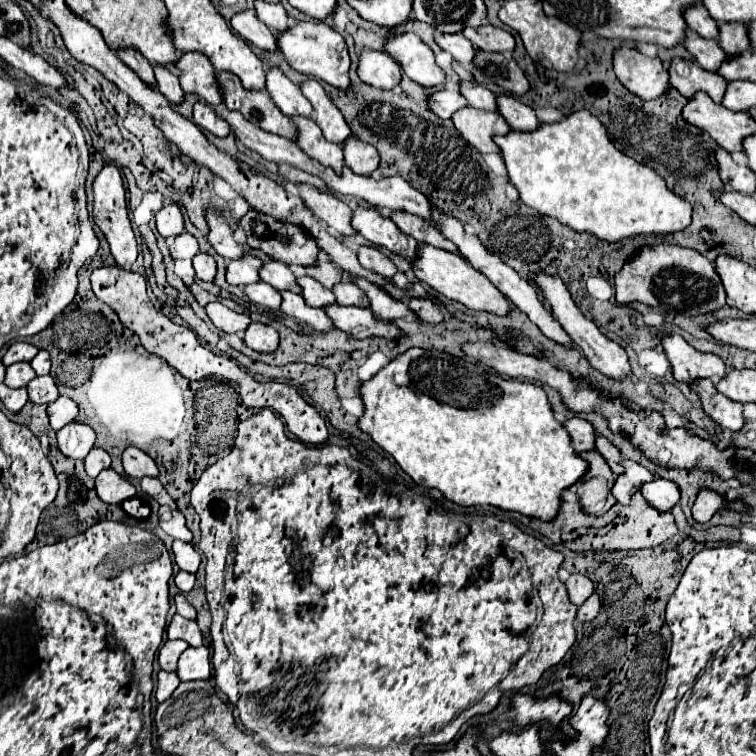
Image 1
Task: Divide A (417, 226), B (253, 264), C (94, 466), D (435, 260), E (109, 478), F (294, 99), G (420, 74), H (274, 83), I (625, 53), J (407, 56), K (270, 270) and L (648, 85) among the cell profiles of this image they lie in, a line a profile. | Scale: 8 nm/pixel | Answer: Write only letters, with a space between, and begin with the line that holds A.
A
B
C
D
E
F H
G J
I L
K

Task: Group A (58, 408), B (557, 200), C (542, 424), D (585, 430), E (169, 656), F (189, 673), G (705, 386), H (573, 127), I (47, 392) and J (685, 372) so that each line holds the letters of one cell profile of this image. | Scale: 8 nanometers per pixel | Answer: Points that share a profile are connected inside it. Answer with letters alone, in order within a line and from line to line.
A
B H
C
D
E
F
G
I
J

